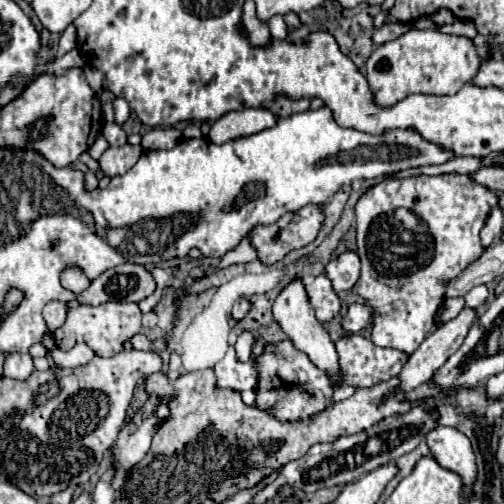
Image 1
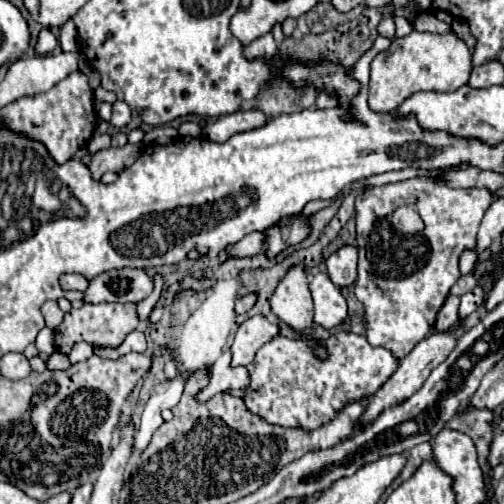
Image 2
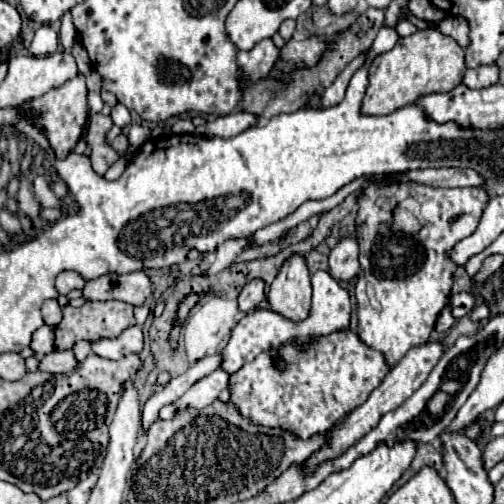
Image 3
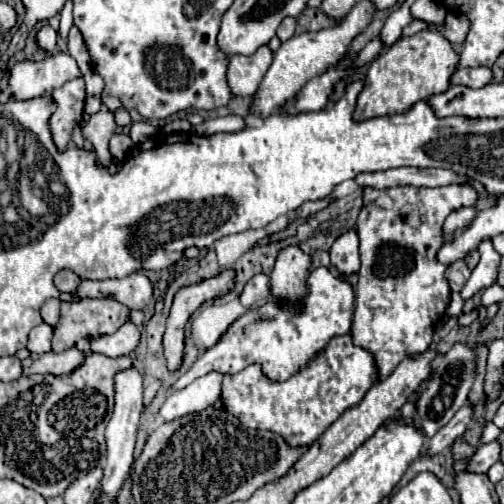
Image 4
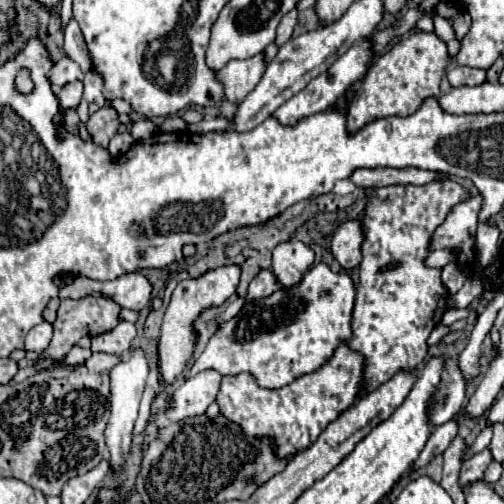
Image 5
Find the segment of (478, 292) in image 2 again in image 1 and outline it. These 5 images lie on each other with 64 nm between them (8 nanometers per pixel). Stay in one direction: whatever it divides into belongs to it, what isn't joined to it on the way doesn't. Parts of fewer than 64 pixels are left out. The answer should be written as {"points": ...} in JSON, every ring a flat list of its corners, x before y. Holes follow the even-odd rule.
{"points":[[484,284,474,287,464,296,465,307,476,309,486,301,488,295,489,291]]}

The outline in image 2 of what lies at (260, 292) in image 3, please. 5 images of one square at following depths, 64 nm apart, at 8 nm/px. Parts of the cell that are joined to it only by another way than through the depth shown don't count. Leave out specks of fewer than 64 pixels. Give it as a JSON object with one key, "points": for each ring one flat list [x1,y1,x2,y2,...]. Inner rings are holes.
{"points":[[248,294,248,296,240,296,238,300,236,300,236,314,246,314,252,306,254,306,254,302,256,302,256,294]]}

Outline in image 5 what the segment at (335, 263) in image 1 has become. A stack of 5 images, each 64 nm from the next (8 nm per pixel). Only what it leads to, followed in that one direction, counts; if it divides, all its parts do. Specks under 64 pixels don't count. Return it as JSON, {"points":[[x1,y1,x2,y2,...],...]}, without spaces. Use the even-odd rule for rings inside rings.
{"points":[[348,220,336,230,336,234,332,238,330,252,344,270,352,270,362,260,360,246,362,246,360,220]]}

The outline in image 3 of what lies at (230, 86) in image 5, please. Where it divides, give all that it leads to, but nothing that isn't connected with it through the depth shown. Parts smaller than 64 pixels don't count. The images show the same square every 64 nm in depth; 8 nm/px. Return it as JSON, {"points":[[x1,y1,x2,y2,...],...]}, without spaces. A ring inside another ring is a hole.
{"points":[[268,38,268,40,260,40,260,44,256,44,256,48,248,50,248,52,240,52,236,60,238,60,244,76,248,78,248,84,254,84,272,70,278,54,280,54,280,50,274,46,272,38]]}

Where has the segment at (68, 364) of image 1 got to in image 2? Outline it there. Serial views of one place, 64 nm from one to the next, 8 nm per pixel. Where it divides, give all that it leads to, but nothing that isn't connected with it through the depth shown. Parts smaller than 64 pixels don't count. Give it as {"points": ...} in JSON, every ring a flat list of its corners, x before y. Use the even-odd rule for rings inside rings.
{"points":[[78,342,78,344,72,348,72,352,68,354,68,360,70,360,70,364,84,362,84,360,88,360,88,356,92,356,92,354,94,354,94,348,92,348,88,342]]}

